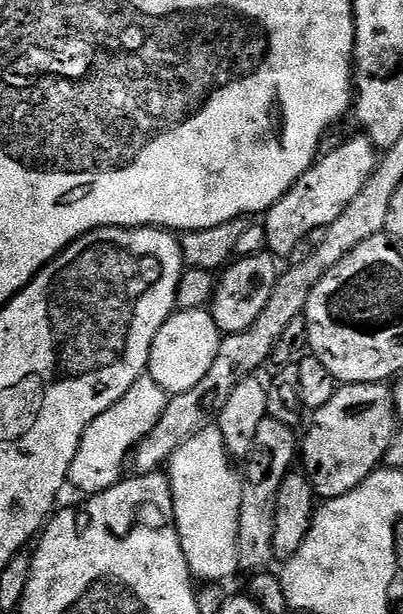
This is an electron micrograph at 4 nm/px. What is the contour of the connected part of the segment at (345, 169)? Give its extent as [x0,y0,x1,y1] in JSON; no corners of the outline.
[264,138,376,257]

